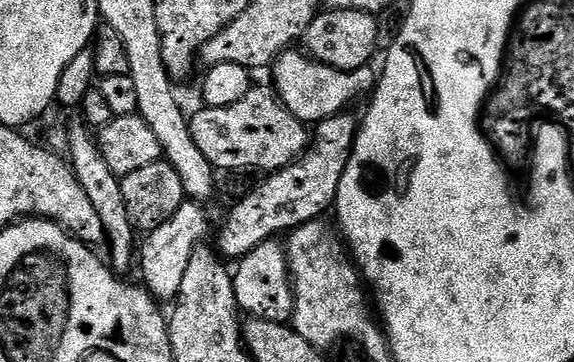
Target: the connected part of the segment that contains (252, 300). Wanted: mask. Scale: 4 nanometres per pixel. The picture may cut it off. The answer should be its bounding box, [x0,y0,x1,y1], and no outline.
[233,238,293,324]

